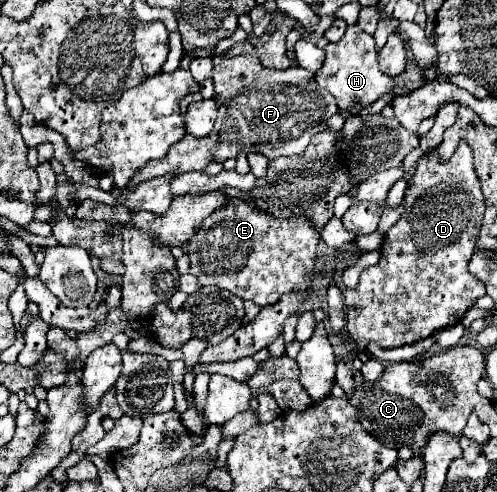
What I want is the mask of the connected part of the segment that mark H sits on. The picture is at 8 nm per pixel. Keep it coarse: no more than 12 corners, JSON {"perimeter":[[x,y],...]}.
{"perimeter":[[357,24],[325,46],[319,90],[359,114],[393,78],[377,68],[371,34]]}

